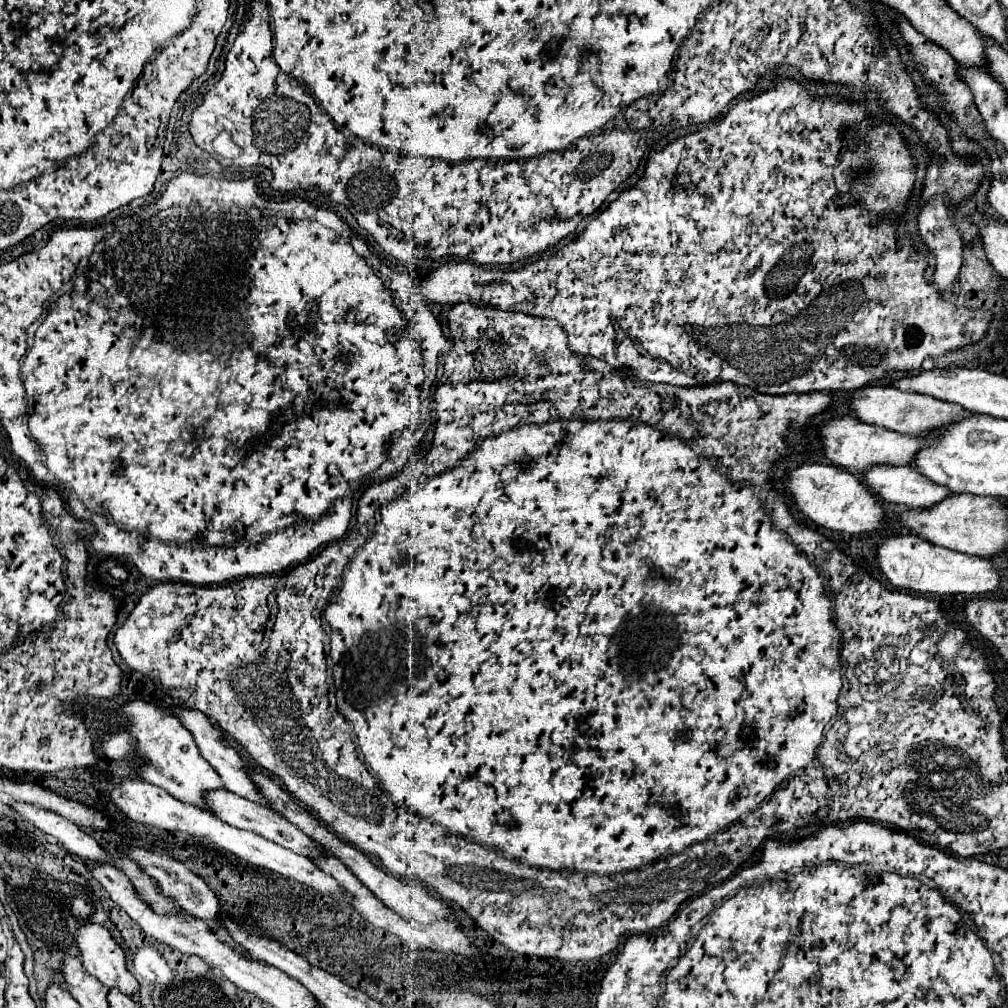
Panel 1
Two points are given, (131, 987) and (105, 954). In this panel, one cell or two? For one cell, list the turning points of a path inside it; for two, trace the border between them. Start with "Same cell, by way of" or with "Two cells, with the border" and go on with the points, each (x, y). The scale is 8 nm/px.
Same cell, by way of (120, 967)

